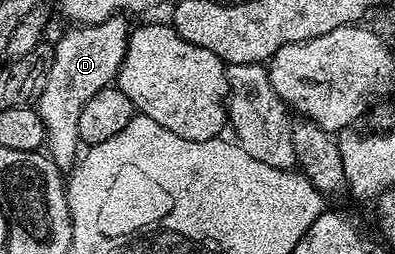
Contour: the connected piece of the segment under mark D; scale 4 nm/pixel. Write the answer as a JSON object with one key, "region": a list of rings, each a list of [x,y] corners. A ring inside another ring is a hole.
{"region":[[[114,16],[101,23],[76,25],[55,46],[55,55],[50,55],[47,78],[43,91],[37,99],[37,109],[47,133],[45,150],[52,162],[60,168],[74,167],[81,154],[79,121],[81,108],[93,100],[97,92],[116,81],[129,37],[128,20]]]}

